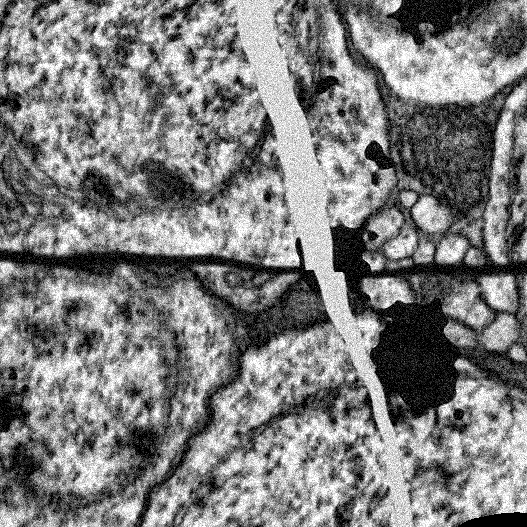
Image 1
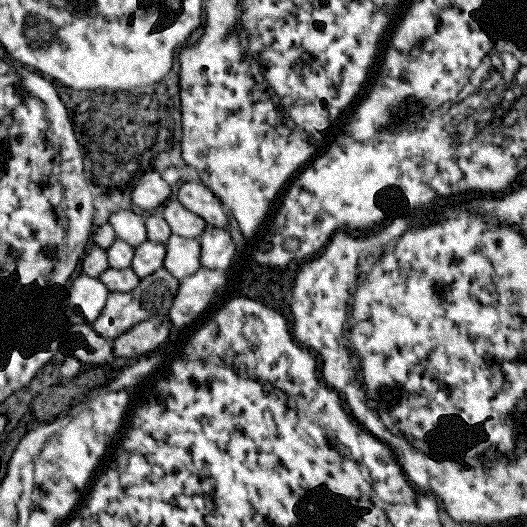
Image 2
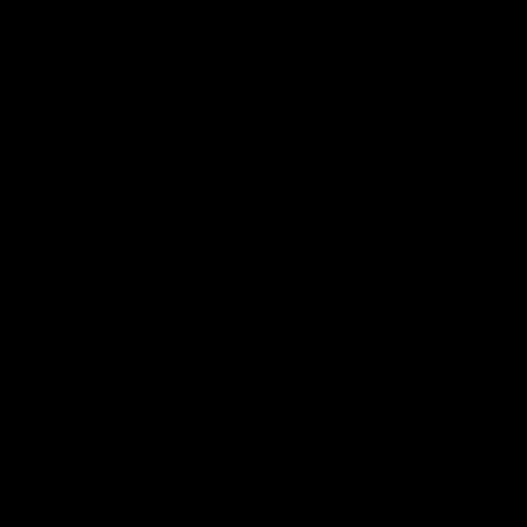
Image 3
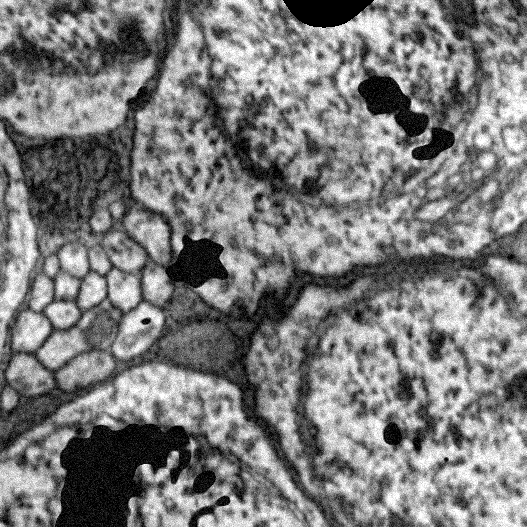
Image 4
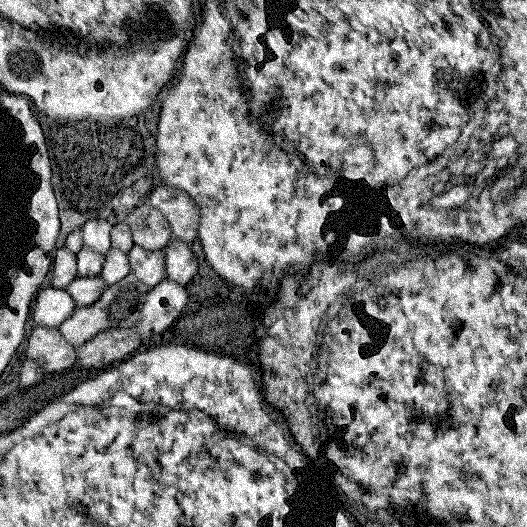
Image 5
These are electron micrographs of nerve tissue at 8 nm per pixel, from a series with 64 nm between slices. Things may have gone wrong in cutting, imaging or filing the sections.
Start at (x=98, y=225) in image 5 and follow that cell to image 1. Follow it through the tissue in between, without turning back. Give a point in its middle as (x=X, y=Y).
(x=450, y=252)

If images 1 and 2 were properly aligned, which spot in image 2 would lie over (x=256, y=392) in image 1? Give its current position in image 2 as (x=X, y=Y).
(x=278, y=354)

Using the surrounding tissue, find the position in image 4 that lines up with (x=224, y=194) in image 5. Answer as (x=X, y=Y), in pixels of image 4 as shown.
(x=202, y=213)

